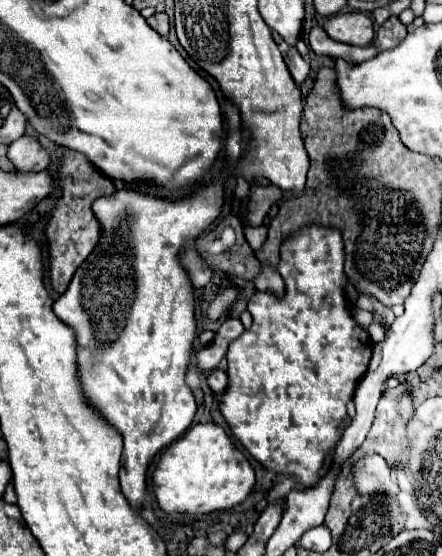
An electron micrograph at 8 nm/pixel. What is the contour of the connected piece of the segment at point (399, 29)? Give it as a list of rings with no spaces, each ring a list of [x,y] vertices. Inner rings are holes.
[[[389,17],[377,31],[373,47],[377,47],[379,51],[393,49],[397,43],[405,39],[405,35],[407,35],[407,25],[403,25],[399,17]]]

